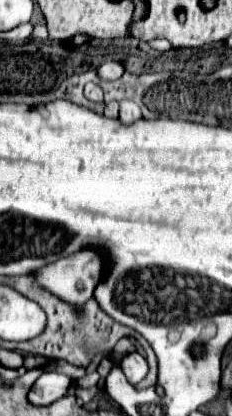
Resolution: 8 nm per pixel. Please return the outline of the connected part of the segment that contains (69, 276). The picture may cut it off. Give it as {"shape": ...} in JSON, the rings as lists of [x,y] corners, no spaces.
{"shape":[[[83,249],[79,253],[73,253],[71,257],[59,259],[59,261],[49,263],[37,271],[31,271],[31,277],[37,281],[39,287],[47,289],[49,293],[53,293],[55,297],[59,297],[61,301],[69,303],[71,307],[75,307],[79,311],[91,299],[95,285],[101,281],[103,263],[105,263],[103,255],[99,255],[97,251],[91,251],[91,249]]]}

